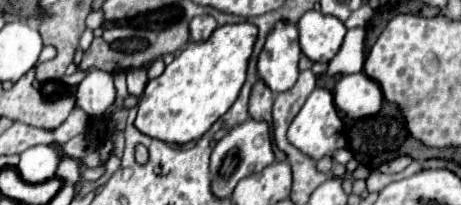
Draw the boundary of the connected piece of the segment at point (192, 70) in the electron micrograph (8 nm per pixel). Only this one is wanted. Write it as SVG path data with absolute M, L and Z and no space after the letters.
M234 23L216 27L208 41L188 43L186 49L166 65L160 77L148 81L138 103L136 127L166 143L190 143L200 139L236 101L246 81L248 59L256 37L256 25Z

